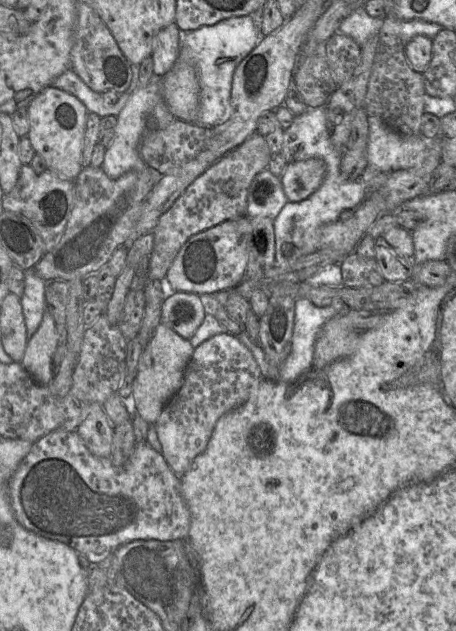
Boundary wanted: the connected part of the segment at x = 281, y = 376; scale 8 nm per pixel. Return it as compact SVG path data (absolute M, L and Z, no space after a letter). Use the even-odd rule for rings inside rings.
M338 292L337 295L334 297L332 303L327 307L318 307L306 297L298 298L295 304L295 320L293 327L291 352L280 367L276 367L268 361L263 348L259 344L254 342L245 330L243 330L237 336L253 354L260 369L261 375L264 379L278 382L292 382L307 370L313 369L315 344L323 326L330 319L346 311L347 309L350 308L344 302L338 299Z

